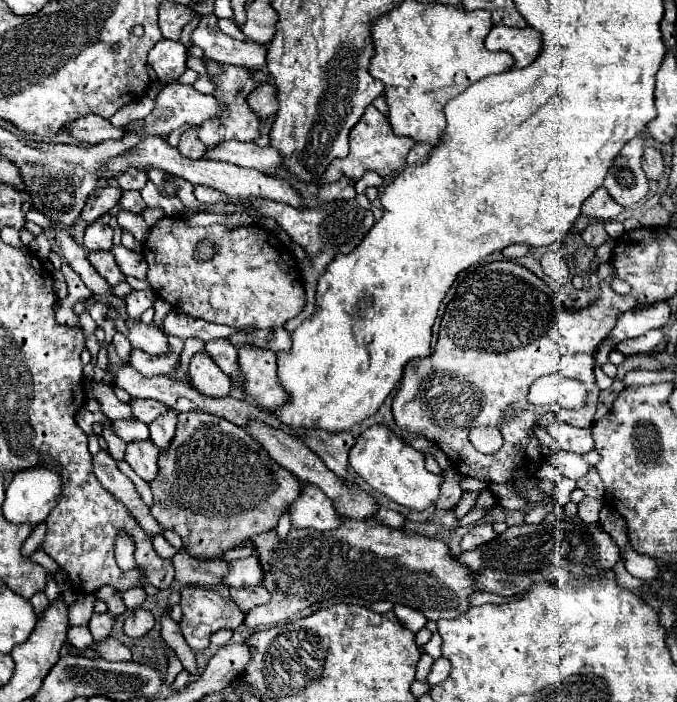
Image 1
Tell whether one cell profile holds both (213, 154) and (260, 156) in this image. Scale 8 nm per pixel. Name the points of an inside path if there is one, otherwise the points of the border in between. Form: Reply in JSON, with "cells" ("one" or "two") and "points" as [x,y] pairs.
{"cells":"one","points":[[230,155]]}

